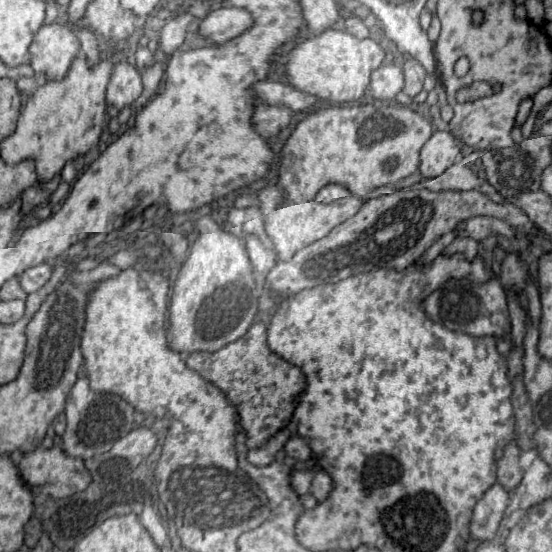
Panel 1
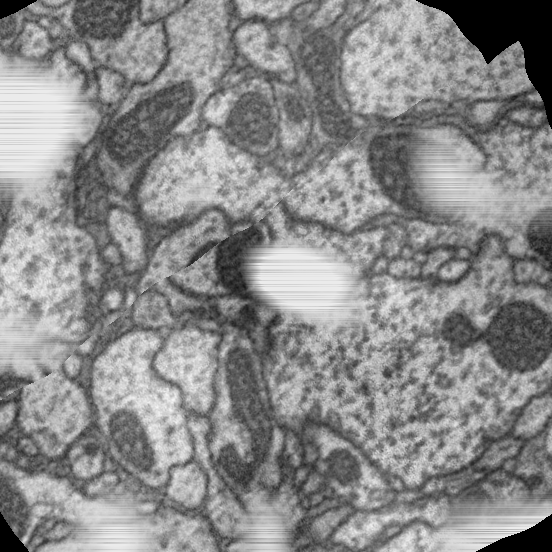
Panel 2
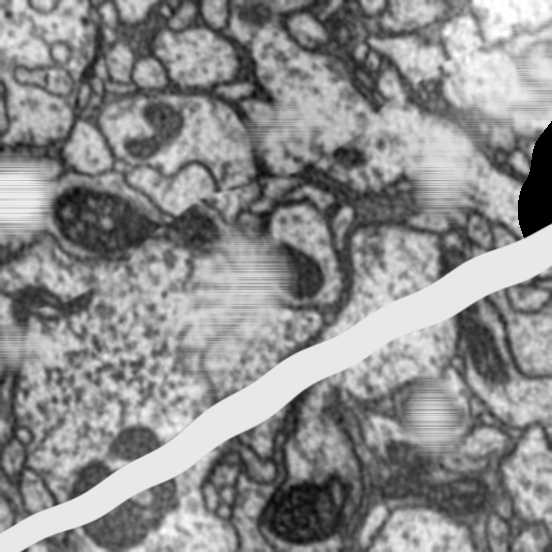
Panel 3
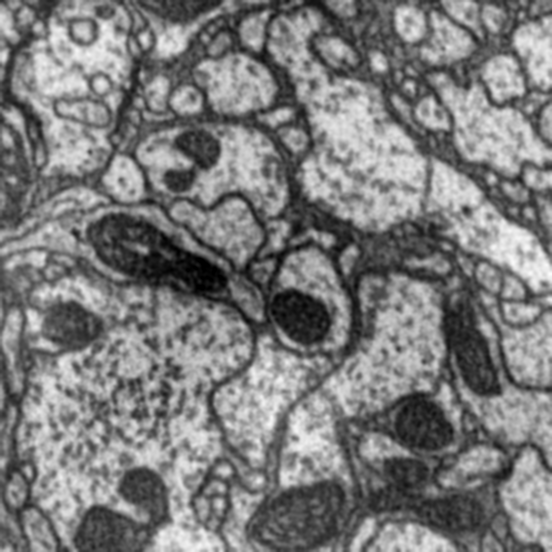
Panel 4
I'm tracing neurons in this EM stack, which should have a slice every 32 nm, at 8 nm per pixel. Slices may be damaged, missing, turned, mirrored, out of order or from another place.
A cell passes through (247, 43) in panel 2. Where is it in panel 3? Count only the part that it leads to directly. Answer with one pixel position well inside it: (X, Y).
(472, 453)

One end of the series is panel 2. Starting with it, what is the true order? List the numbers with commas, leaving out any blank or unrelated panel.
2, 1, 4, 3

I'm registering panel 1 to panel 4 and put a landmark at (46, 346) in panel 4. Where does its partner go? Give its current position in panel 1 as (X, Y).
(484, 327)

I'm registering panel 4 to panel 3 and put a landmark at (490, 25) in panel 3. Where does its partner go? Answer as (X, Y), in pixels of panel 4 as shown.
(532, 64)

